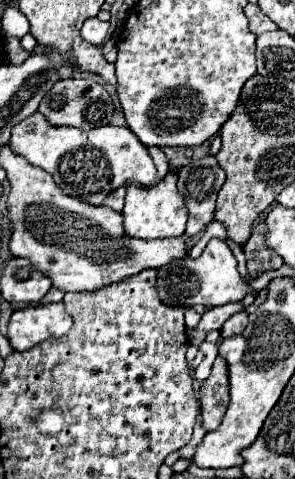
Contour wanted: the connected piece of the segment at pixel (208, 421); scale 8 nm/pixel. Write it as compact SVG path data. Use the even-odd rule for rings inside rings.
M222 356L216 358L210 378L200 388L200 404L202 404L202 426L210 432L216 430L224 418L224 412L230 402L230 380L228 380L228 364Z

